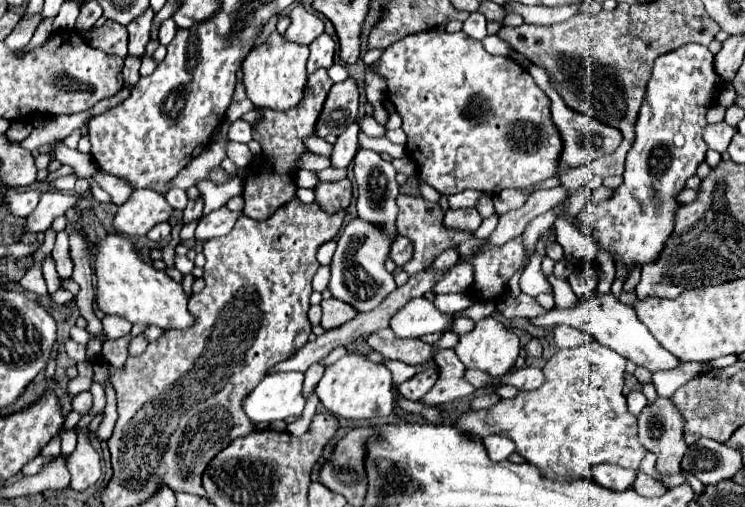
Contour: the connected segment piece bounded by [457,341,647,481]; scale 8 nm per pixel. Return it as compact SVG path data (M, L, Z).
M589 341L575 349L557 349L557 353L545 363L543 375L545 383L533 391L519 391L513 399L501 399L497 405L481 411L459 413L457 427L467 429L479 437L503 435L509 437L517 453L531 465L535 465L543 477L553 481L575 481L589 477L593 465L615 463L621 467L637 469L647 449L637 439L637 419L629 413L623 399L625 383L625 359L615 355L607 347Z

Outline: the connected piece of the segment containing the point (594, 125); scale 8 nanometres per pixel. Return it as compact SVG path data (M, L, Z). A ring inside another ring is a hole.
M529 65L527 69L531 73L531 77L535 79L535 83L547 93L547 97L551 99L551 111L553 111L553 123L557 125L561 137L563 137L563 153L561 153L561 161L567 163L567 165L585 165L585 163L591 163L595 161L597 157L601 155L609 155L617 149L617 129L615 127L609 127L609 125L603 125L601 121L593 119L593 117L587 117L583 113L577 113L577 111L571 111L565 107L561 95L555 91L555 87L551 85L551 79L547 75L547 71L539 65Z

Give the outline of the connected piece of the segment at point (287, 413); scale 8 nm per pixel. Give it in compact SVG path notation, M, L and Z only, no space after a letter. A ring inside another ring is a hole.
M271 373L267 375L251 395L243 401L243 409L255 423L271 423L301 415L305 407L303 397L303 373Z

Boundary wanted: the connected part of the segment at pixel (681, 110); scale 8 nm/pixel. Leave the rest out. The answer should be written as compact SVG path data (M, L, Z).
M683 45L677 51L669 51L655 59L653 75L647 85L647 93L641 105L641 113L635 123L635 143L627 153L623 183L613 191L607 201L587 203L577 217L577 229L593 239L599 249L607 251L613 263L621 263L627 273L633 267L643 267L647 263L655 263L675 229L675 213L683 205L675 199L677 193L685 189L685 181L695 175L697 167L705 161L707 145L703 143L701 131L707 125L705 113L713 105L713 95L721 89L723 81L711 69L711 51L703 45Z

